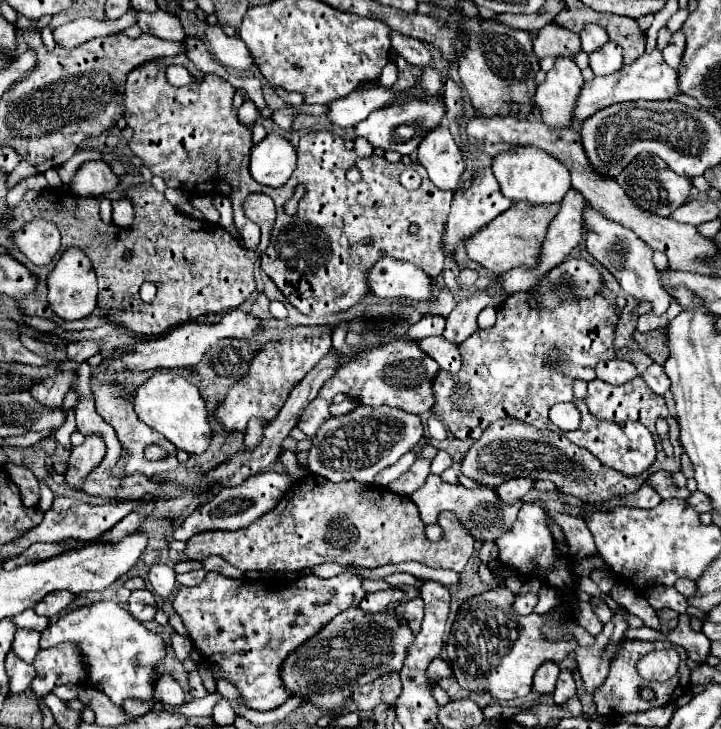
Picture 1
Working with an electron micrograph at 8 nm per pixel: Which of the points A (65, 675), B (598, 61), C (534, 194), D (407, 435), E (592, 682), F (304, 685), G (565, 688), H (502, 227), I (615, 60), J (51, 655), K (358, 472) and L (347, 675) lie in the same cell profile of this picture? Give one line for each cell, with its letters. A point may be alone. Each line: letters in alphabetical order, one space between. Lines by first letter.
A J
B I
C
D K
E
F L
G
H

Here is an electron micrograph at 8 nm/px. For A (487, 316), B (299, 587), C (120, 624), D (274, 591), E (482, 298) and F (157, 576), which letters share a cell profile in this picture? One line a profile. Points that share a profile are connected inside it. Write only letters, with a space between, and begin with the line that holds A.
A
B D
C
E
F

